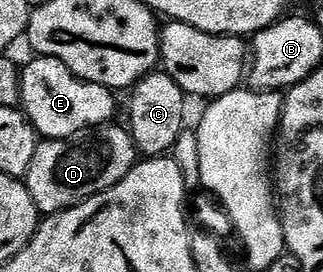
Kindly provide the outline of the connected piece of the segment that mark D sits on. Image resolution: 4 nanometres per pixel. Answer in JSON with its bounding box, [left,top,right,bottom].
[25,123,137,214]

